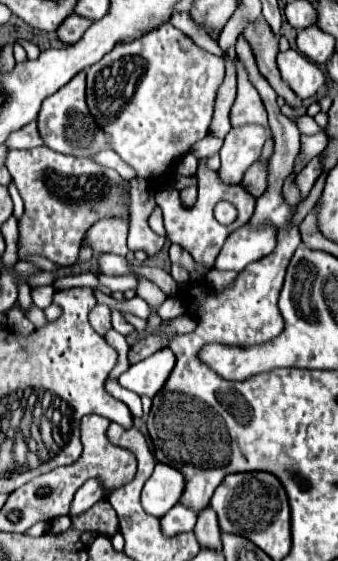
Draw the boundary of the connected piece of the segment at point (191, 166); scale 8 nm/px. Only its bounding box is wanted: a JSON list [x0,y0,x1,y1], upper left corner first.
[174,153,198,176]

